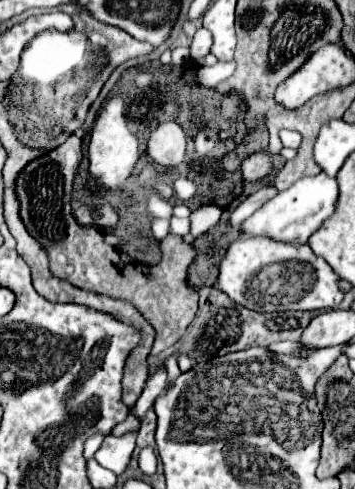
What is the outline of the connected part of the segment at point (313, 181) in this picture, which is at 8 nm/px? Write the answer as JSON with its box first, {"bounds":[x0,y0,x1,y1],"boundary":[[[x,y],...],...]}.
{"bounds":[241,175,339,243],"boundary":[[[313,175],[303,177],[293,183],[289,189],[279,191],[273,199],[269,199],[259,211],[255,211],[249,219],[241,223],[241,231],[245,237],[251,235],[267,235],[277,241],[291,241],[291,243],[307,243],[311,233],[315,233],[323,221],[327,221],[339,201],[339,183],[335,177],[329,175]]]}

